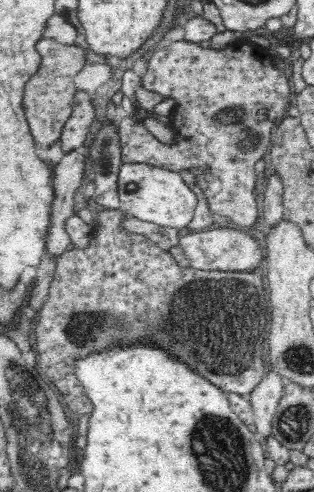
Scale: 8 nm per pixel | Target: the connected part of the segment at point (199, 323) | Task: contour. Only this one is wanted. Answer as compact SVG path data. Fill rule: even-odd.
M101 210L97 212L94 218L98 225L93 236L93 244L85 250L74 248L65 250L56 261L56 271L49 287L47 300L42 304L39 321L36 323L35 333L37 340L33 343L33 349L36 352L36 364L39 372L49 381L49 384L61 393L63 402L67 404L69 410L75 414L91 414L93 412L93 402L89 400L89 396L85 396L85 390L81 386L81 381L75 374L75 364L79 360L89 358L91 354L101 354L107 352L115 346L131 346L131 344L151 344L153 348L161 348L167 354L171 354L175 360L179 360L181 364L185 364L191 372L199 374L201 378L205 378L218 386L225 392L233 391L242 395L249 396L249 393L257 386L258 382L265 376L267 372L267 360L263 360L263 348L267 348L268 336L265 331L267 324L267 311L265 296L263 296L263 279L260 270L257 272L219 272L219 271L201 271L195 270L193 267L183 268L179 266L177 261L171 256L169 251L161 250L156 244L153 244L146 236L140 234L127 234L120 226L121 217L126 215L120 210Z

